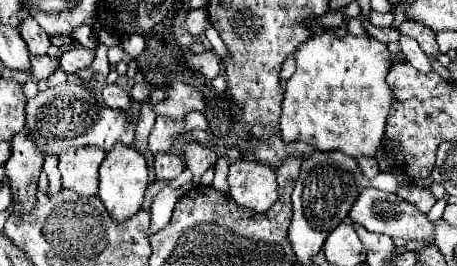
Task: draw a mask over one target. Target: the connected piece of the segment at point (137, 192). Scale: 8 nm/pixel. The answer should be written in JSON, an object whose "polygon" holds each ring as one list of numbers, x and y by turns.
{"polygon":[[114,146,114,150,110,150,110,154,106,154,102,166,100,166,100,178,98,178,98,196,106,208,106,212,110,214,110,218,116,224,122,224,126,220,130,220,142,206,144,202,144,192,148,186,148,166,146,160,140,152,136,152,134,148,126,148,126,146]]}

